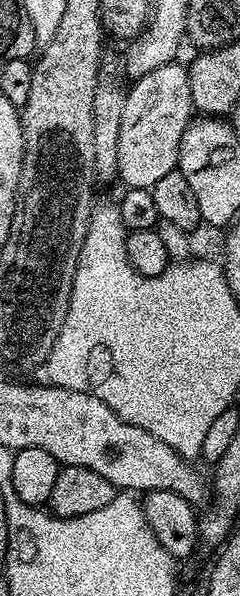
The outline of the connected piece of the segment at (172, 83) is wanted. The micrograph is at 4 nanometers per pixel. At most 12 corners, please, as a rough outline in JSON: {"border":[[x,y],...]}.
{"border":[[180,61],[128,87],[117,177],[152,190],[195,117]]}

